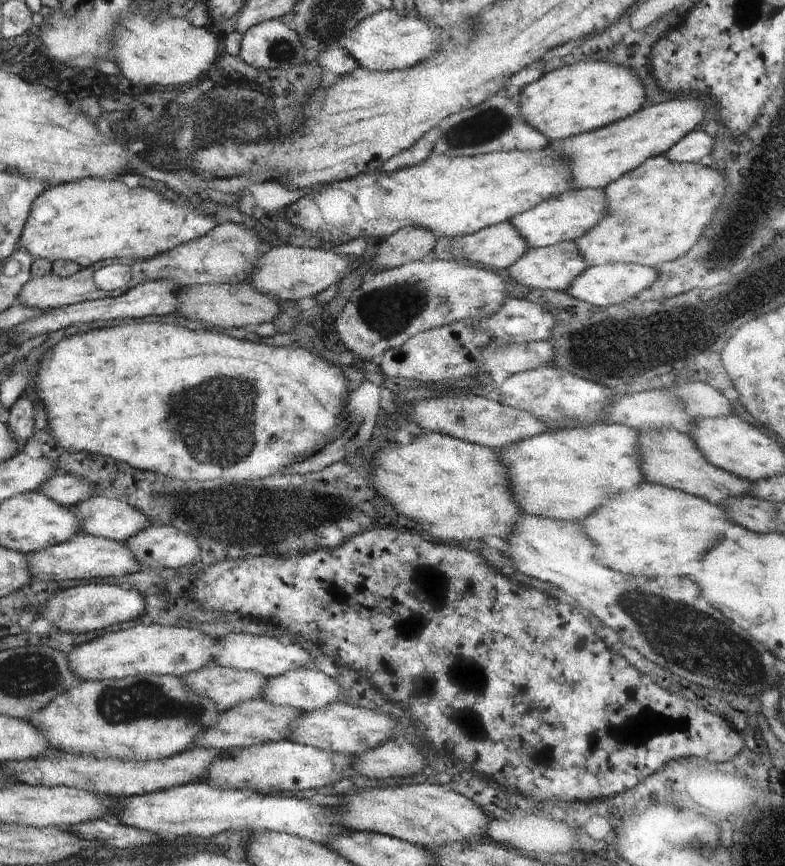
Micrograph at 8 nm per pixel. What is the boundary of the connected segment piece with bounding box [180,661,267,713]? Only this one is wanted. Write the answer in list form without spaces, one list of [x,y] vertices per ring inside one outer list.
[[[214,661],[180,677],[192,691],[214,701],[220,713],[242,701],[261,696],[267,677],[217,665]]]

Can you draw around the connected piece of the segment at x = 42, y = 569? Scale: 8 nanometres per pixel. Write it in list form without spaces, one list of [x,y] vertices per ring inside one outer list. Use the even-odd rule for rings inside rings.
[[[82,530],[68,539],[66,543],[41,548],[39,551],[26,553],[30,558],[31,581],[39,580],[98,580],[120,576],[132,571],[132,566],[138,565],[130,548],[120,541],[111,541],[106,537],[97,537]]]

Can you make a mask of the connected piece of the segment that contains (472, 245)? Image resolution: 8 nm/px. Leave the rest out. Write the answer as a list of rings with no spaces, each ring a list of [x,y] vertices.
[[[504,221],[451,239],[454,258],[476,262],[482,268],[508,268],[530,248],[527,240],[510,222]]]

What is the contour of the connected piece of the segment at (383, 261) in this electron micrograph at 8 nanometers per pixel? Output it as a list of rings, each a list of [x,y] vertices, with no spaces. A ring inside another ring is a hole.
[[[404,227],[388,238],[388,244],[382,244],[376,264],[382,268],[396,268],[410,261],[420,261],[436,246],[438,237],[430,229],[422,227]]]

